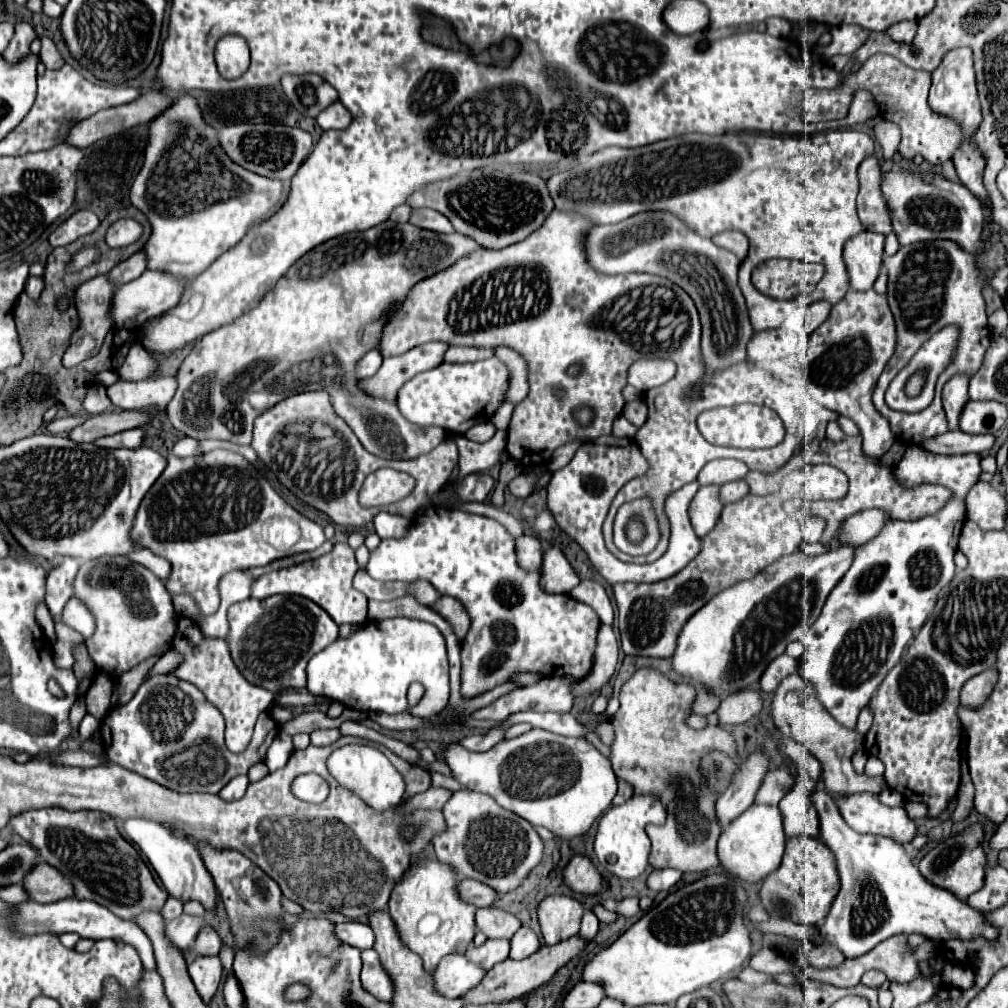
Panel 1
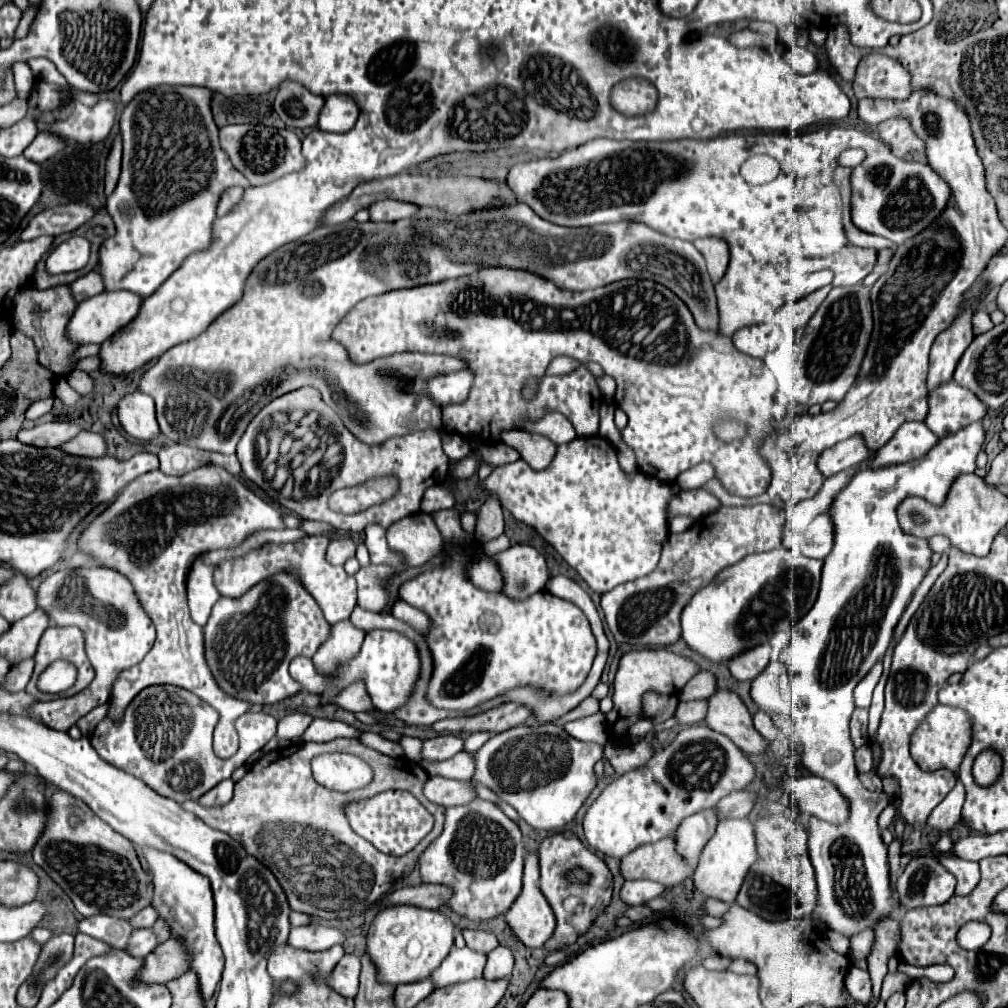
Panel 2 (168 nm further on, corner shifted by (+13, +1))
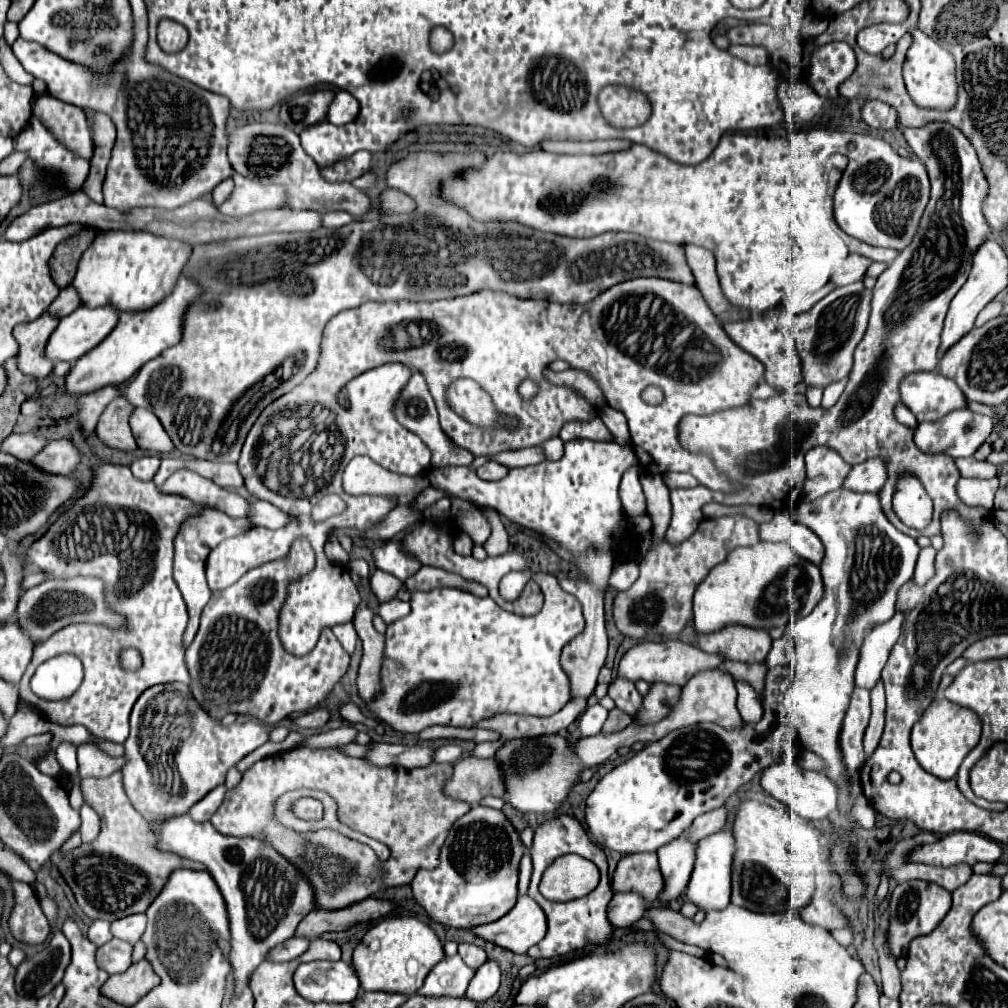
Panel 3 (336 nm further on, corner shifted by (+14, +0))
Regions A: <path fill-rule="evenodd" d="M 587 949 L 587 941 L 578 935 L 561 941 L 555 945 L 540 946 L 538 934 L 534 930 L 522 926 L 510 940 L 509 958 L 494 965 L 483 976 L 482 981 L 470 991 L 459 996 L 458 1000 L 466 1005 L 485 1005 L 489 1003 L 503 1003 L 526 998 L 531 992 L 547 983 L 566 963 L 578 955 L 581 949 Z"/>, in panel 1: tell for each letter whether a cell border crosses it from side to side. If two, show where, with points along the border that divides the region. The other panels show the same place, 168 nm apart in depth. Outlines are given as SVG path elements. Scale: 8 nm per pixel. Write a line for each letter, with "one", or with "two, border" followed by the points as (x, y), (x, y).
A: two, border (540, 946), (535, 952), (525, 958), (509, 958)

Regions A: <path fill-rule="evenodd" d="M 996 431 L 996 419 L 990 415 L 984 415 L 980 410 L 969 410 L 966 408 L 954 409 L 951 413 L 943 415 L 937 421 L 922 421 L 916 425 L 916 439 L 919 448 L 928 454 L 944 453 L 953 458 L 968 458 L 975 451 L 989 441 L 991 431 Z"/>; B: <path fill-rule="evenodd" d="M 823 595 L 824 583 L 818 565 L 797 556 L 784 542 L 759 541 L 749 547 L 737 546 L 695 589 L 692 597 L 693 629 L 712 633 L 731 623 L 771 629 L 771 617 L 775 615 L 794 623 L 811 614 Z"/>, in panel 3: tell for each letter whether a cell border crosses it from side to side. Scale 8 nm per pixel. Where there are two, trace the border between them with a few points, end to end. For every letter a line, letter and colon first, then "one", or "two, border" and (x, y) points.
A: one
B: one

